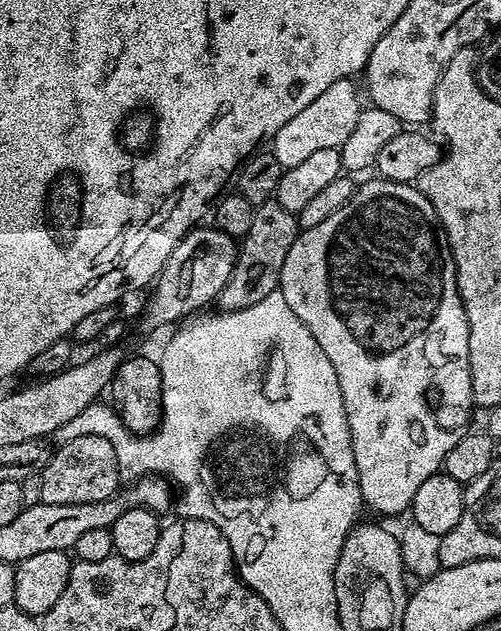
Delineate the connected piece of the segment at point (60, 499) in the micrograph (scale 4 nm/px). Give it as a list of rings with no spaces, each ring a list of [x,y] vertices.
[[[88,434],[75,436],[75,440],[70,442],[61,442],[58,447],[40,473],[43,484],[41,501],[47,504],[95,504],[95,500],[107,500],[117,493],[123,479],[111,440]]]

